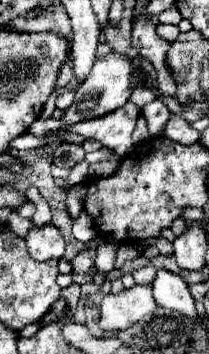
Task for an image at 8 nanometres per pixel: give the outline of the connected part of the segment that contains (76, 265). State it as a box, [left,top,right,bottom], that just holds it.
[70,241,96,273]

